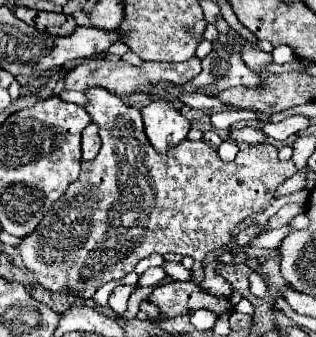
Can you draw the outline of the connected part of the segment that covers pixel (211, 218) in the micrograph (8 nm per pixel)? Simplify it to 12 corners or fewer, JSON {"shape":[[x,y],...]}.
{"shape":[[98,87],[102,149],[16,247],[90,299],[152,253],[204,257],[296,173],[266,143],[158,155]]}

